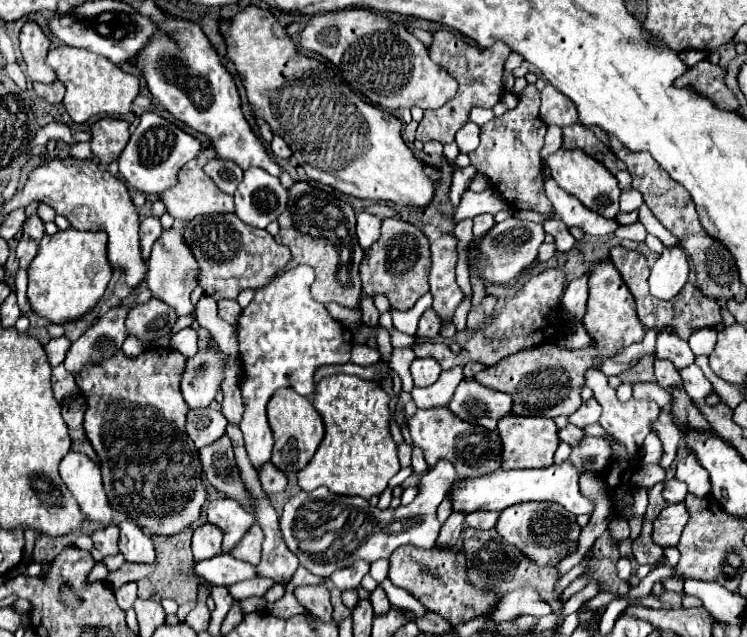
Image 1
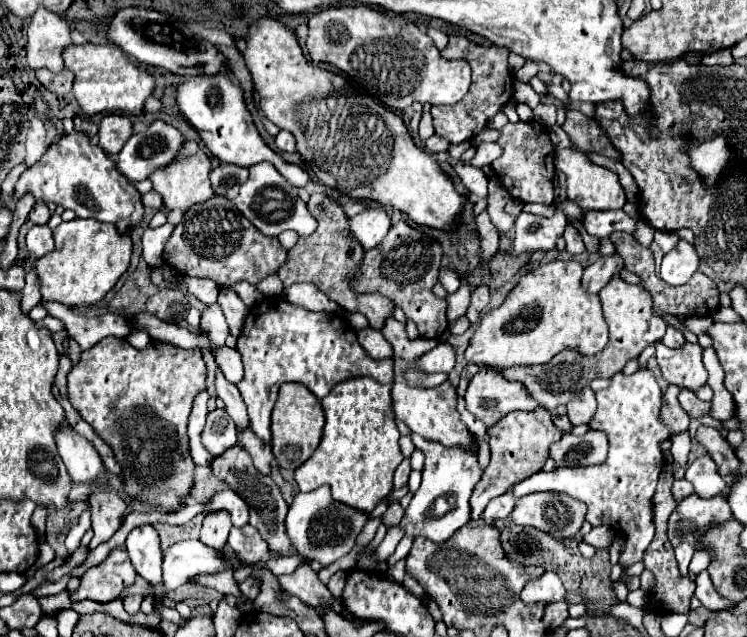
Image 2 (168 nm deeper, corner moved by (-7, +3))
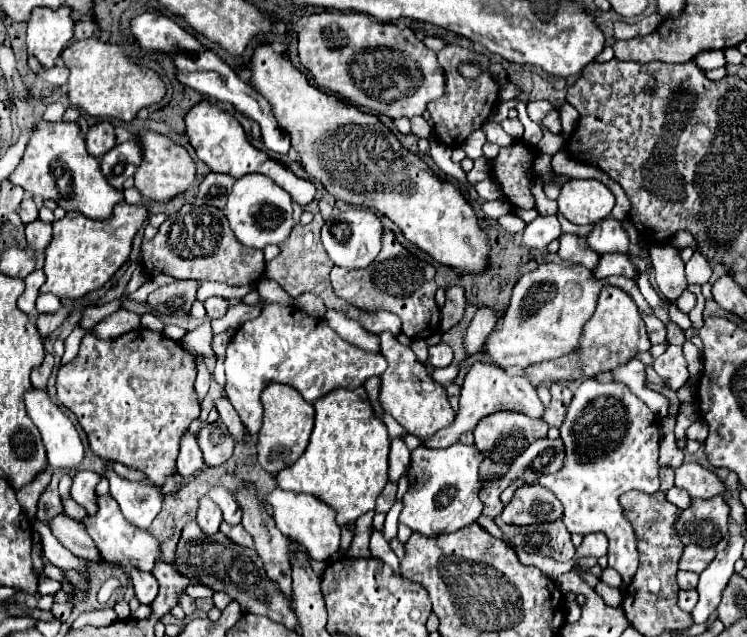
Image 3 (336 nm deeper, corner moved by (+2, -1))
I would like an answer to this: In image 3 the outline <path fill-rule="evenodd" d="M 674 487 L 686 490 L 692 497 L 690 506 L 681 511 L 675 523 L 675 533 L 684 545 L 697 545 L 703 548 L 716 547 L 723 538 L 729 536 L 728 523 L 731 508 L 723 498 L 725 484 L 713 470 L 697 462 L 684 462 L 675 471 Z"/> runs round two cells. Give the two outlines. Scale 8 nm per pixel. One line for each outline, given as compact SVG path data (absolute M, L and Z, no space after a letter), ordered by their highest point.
M684 462L675 471L674 487L686 490L692 499L724 495L725 484L713 470L697 462Z
M723 495L692 499L690 506L679 514L675 533L684 545L716 547L723 538L729 536L730 511Z

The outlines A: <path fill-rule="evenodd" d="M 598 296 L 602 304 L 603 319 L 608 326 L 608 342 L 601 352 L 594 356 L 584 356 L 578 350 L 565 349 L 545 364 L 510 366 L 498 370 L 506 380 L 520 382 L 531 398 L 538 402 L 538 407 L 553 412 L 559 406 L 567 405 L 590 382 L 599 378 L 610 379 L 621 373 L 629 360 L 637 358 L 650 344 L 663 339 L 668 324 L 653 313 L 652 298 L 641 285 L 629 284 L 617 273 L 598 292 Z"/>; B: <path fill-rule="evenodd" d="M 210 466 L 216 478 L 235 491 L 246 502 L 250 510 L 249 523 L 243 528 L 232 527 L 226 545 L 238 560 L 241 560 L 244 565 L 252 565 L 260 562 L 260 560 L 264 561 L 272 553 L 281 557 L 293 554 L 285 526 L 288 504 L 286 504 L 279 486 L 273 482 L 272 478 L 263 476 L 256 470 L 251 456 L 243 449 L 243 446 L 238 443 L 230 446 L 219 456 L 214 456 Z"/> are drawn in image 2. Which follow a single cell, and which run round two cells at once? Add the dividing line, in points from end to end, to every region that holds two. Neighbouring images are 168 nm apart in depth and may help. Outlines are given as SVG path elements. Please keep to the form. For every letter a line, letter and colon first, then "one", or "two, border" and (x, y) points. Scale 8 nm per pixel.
A: one
B: two, border (247, 523), (250, 523), (256, 529), (266, 542), (271, 553)

